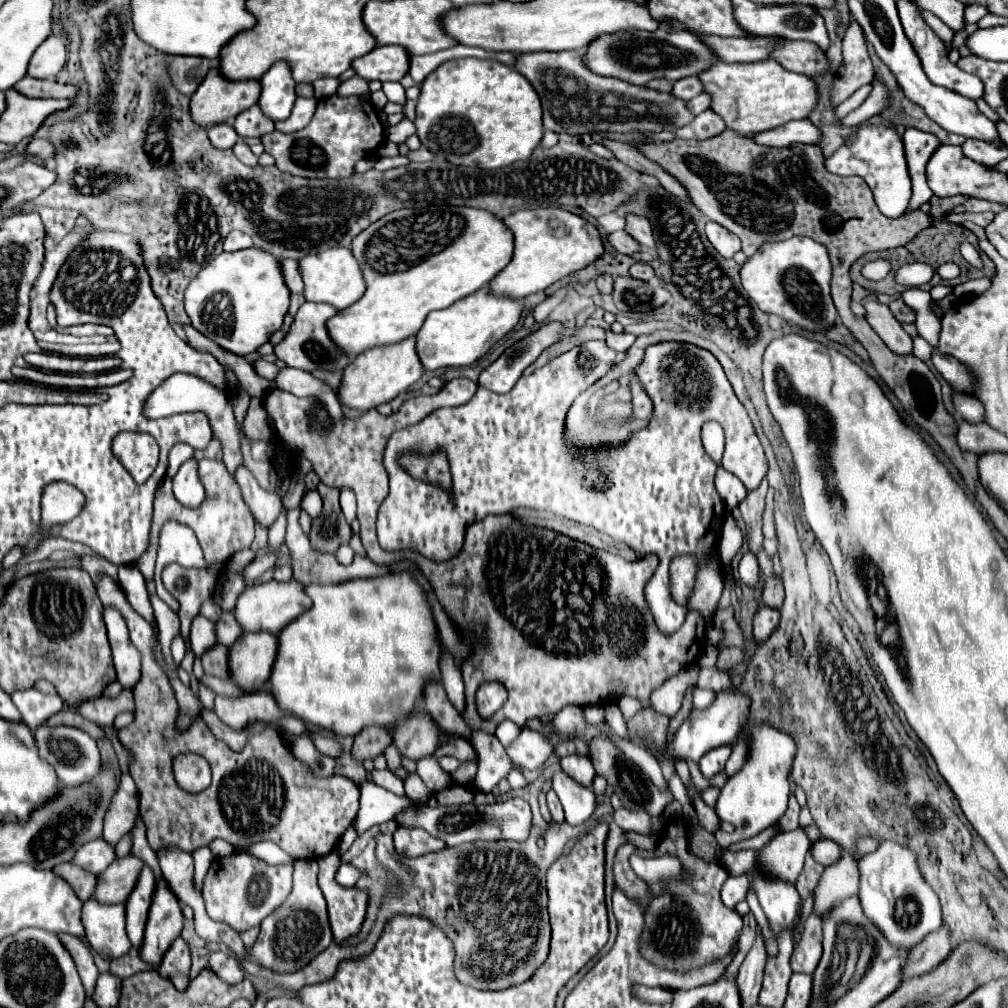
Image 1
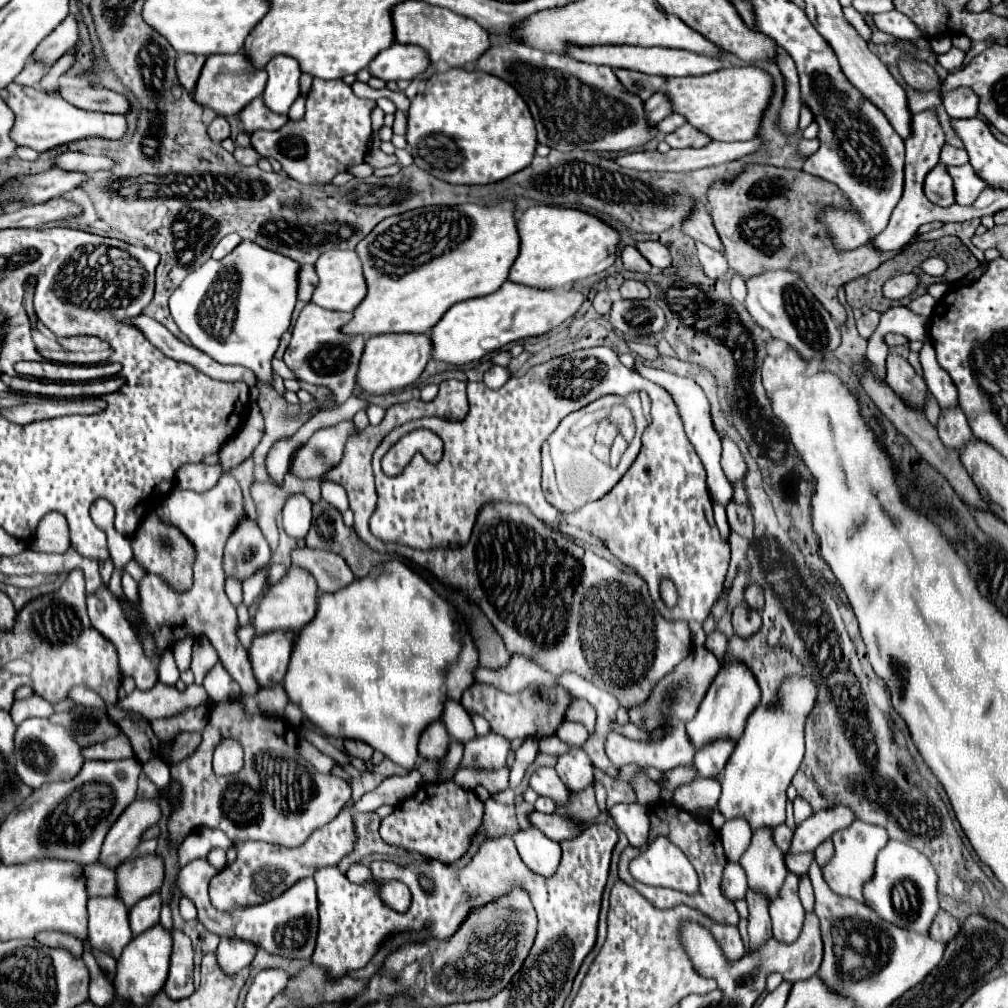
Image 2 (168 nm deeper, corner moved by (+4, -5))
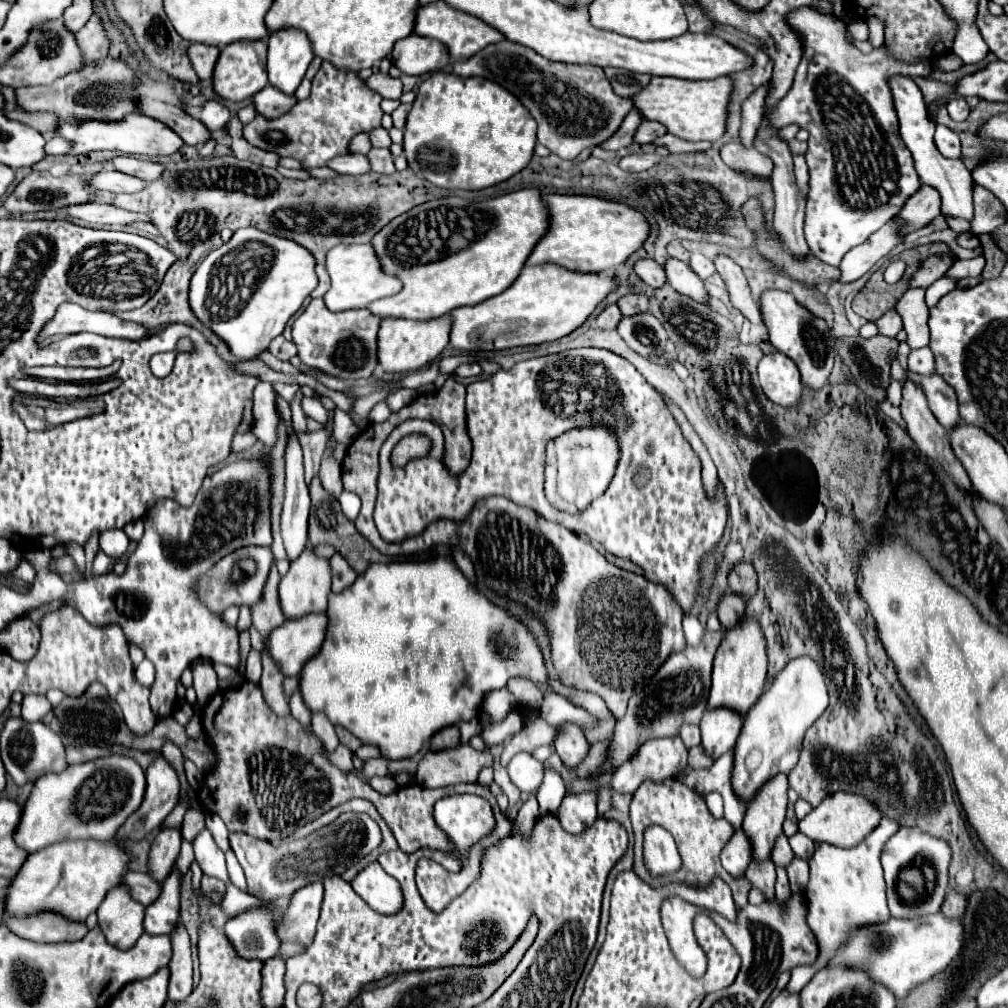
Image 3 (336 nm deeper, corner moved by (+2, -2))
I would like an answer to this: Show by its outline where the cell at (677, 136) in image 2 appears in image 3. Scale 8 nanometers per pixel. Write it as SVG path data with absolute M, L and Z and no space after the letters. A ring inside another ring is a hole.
M664 134L662 138L656 138L654 144L666 146L672 154L688 154L688 152L704 152L712 146L712 142L686 142L684 138L674 138L672 134Z

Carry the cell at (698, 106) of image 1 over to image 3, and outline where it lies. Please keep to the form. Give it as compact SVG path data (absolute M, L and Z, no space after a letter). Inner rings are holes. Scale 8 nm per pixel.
M642 122L636 136L634 136L634 142L636 144L646 144L646 142L654 142L658 136L666 134L666 126L660 126L660 122Z

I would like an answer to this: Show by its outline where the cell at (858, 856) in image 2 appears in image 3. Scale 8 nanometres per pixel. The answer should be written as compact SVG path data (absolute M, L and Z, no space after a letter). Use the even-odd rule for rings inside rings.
M882 818L882 822L858 844L852 848L840 848L834 844L822 842L814 858L810 860L810 882L806 888L806 902L808 902L808 926L818 938L820 956L812 966L798 966L792 970L792 978L784 988L790 994L798 994L810 978L826 966L832 958L834 950L848 938L850 928L866 926L874 922L886 922L890 918L890 910L886 904L886 884L882 878L880 854L886 840L896 834L898 824Z

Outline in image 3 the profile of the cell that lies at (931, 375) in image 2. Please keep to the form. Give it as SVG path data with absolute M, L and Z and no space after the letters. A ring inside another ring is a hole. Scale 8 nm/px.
M930 346L910 352L908 370L914 374L934 374L934 352L930 350Z

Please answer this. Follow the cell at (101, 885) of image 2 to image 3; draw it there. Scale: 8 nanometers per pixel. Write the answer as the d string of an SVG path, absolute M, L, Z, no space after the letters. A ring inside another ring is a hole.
M126 872L120 886L126 886L130 890L130 896L144 906L154 902L160 894L160 884L144 872Z

